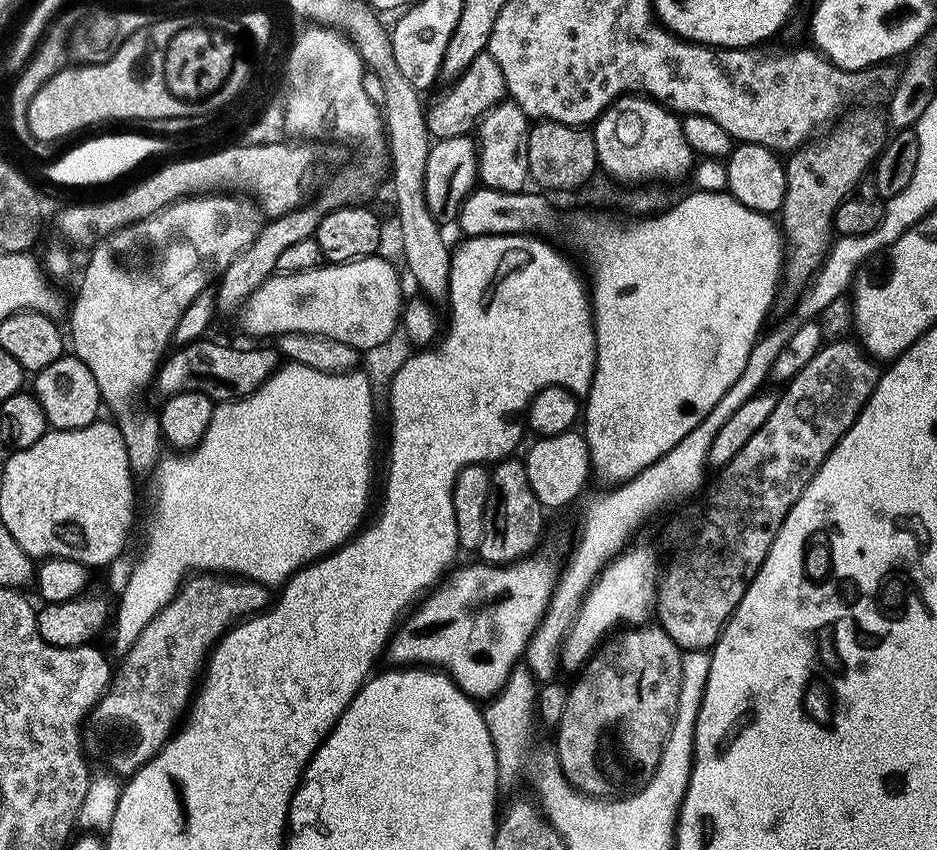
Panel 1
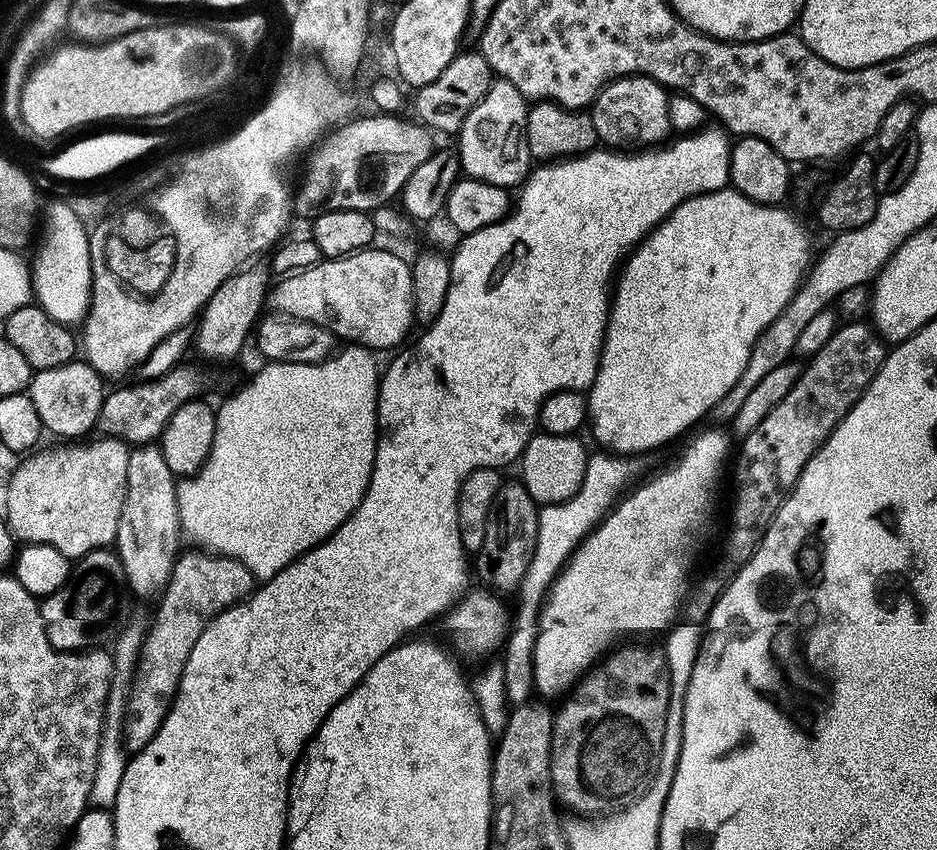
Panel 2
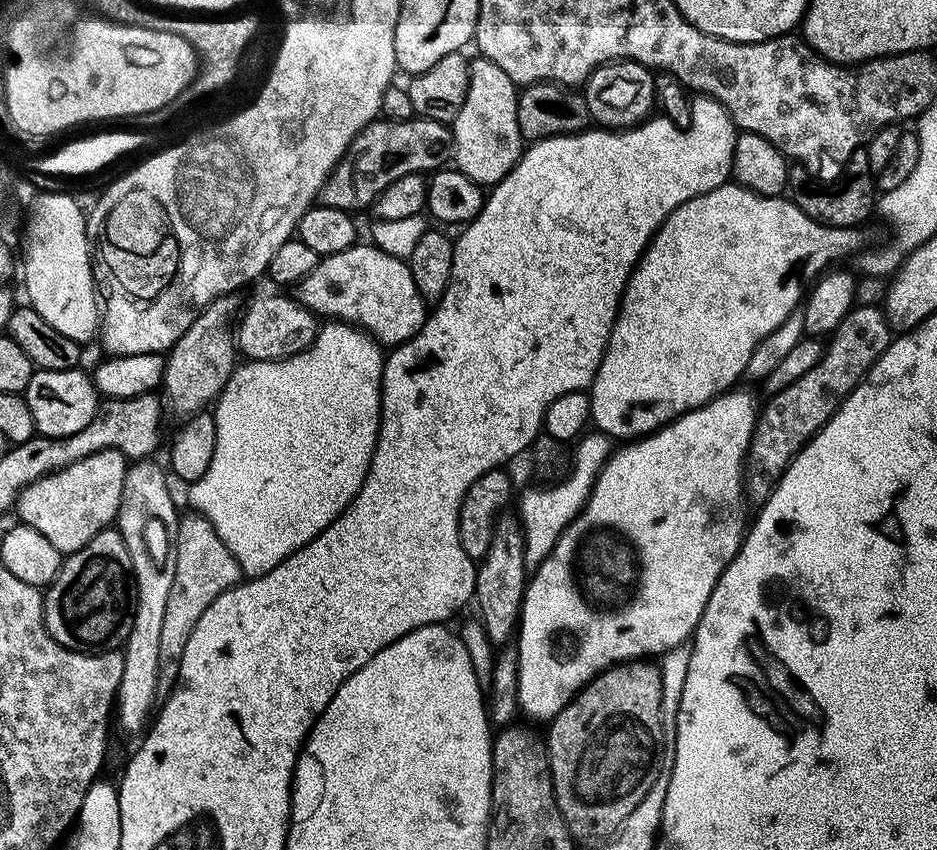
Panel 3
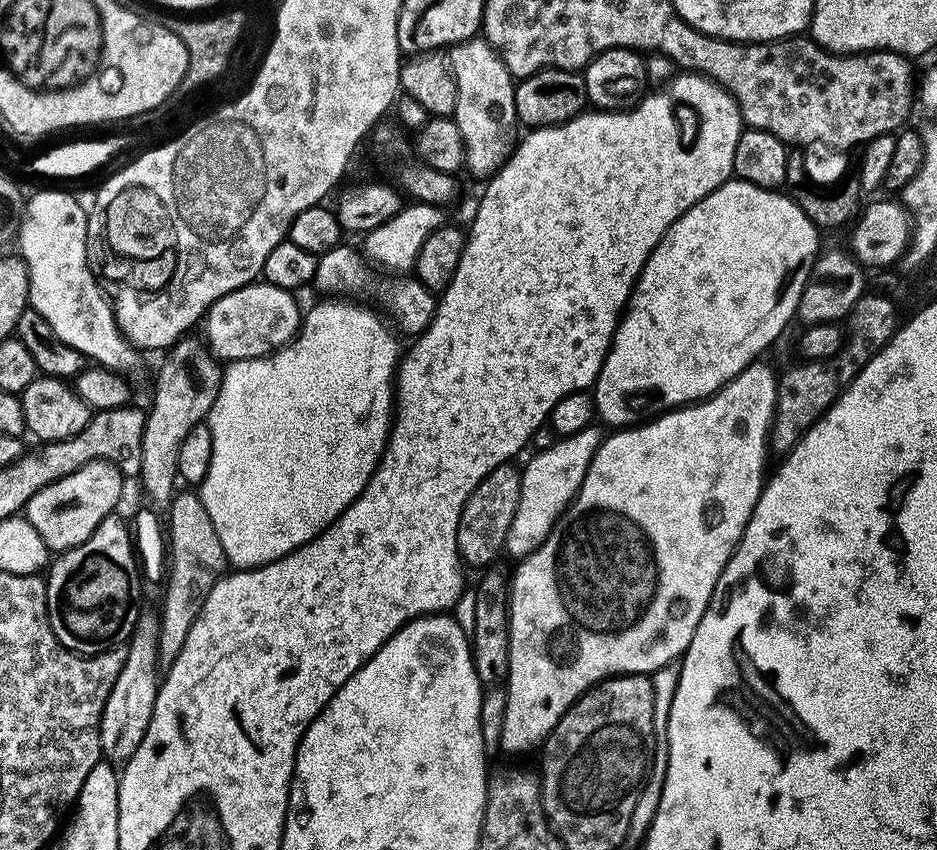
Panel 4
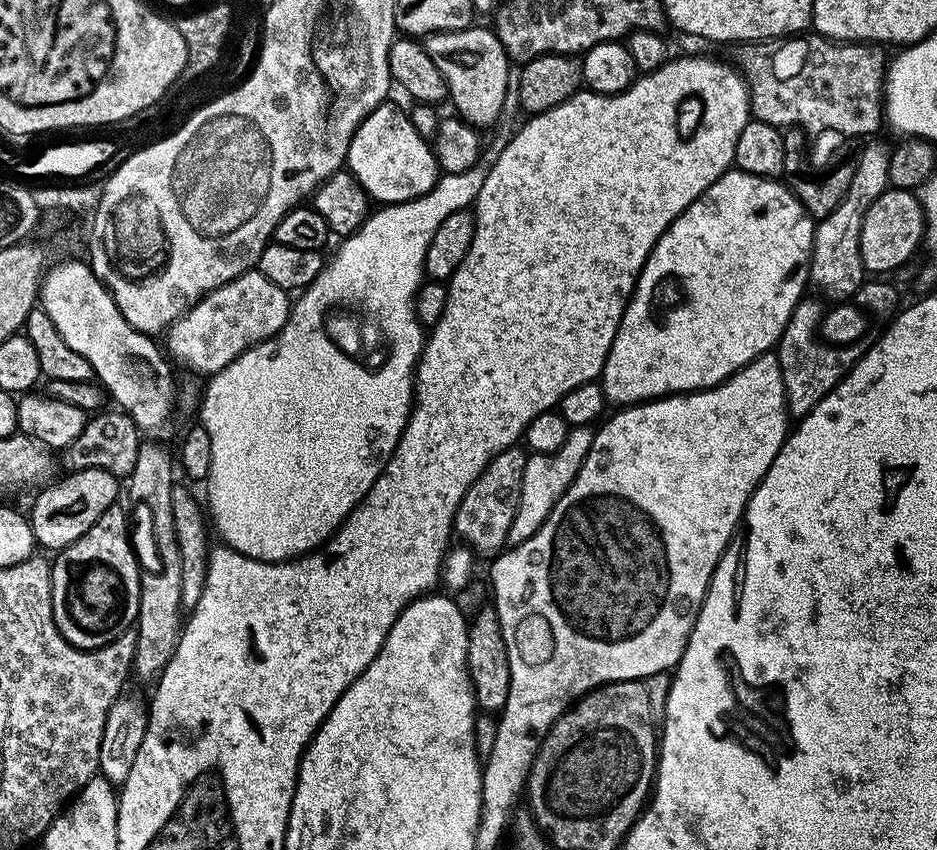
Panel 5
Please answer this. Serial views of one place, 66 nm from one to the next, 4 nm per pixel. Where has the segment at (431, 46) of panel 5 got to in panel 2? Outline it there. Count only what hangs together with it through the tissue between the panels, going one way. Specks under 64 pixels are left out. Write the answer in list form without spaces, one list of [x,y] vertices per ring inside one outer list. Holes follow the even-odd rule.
[[[499,78],[491,81],[488,93],[469,110],[458,133],[458,161],[465,177],[507,190],[515,189],[527,177],[534,164],[526,138],[529,107],[529,101],[510,81]]]

